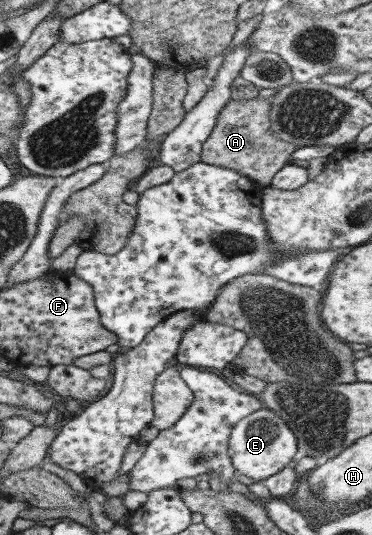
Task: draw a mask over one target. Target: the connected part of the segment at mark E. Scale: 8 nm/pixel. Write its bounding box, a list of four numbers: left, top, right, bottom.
[227,406,299,481]

